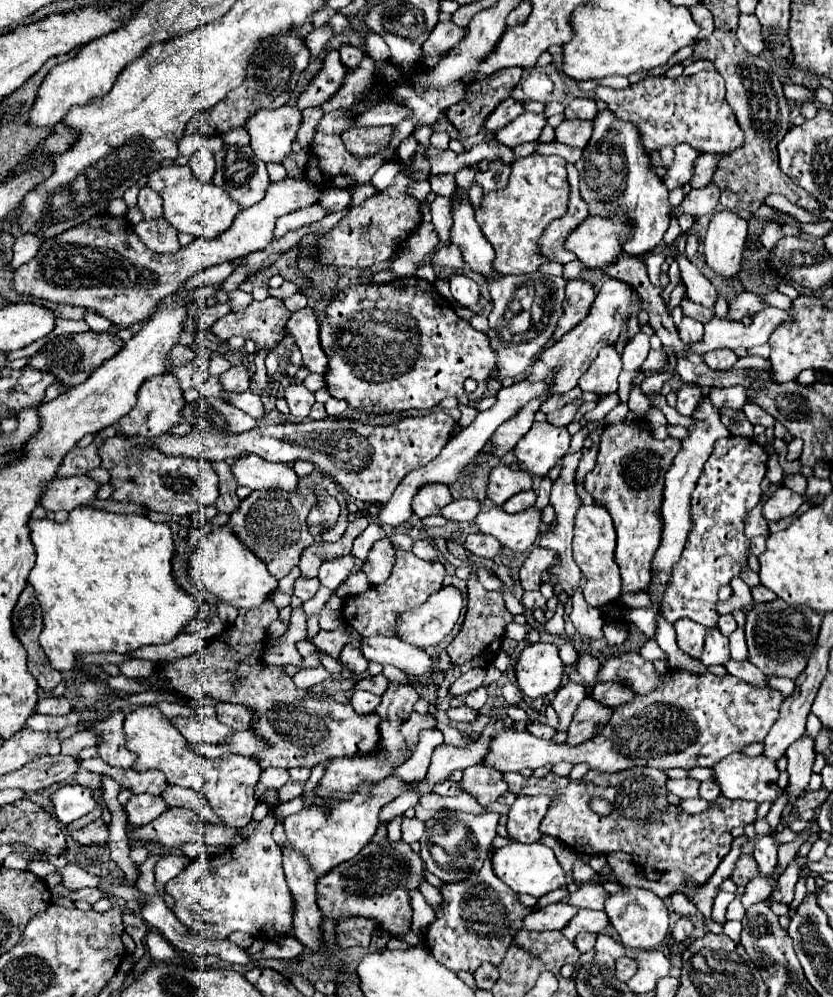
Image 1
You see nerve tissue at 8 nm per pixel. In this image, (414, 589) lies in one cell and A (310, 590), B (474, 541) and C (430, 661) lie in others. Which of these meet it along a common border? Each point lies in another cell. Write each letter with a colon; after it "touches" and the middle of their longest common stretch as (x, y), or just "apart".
A: apart
B: apart
C: touches (378, 635)

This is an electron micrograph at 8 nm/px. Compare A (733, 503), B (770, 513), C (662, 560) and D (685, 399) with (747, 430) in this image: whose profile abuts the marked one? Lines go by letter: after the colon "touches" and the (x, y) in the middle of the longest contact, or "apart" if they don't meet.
A: touches (742, 436)
B: apart
C: touches (724, 424)
D: apart

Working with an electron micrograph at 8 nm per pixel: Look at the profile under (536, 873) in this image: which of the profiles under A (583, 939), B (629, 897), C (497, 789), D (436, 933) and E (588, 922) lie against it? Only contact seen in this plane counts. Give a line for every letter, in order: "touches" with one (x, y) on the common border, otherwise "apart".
A: apart
B: apart
C: apart
D: touches (501, 879)
E: apart

